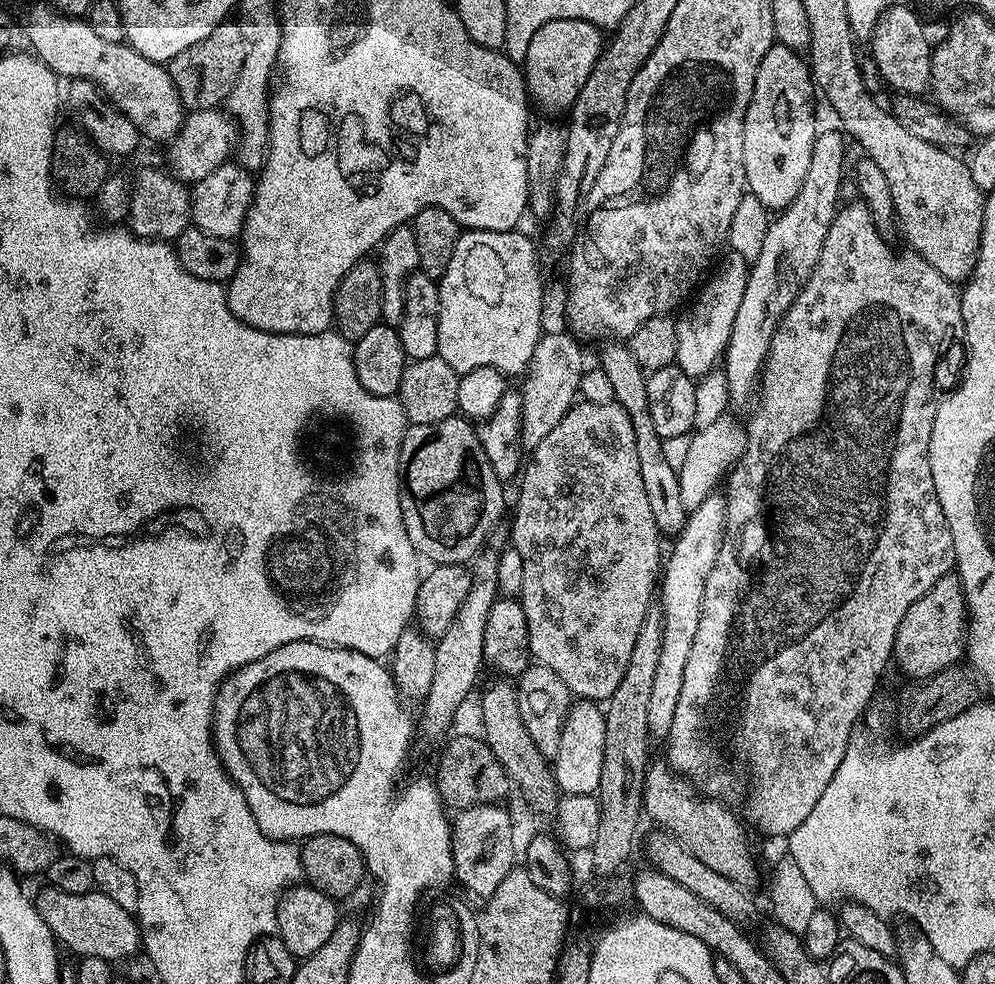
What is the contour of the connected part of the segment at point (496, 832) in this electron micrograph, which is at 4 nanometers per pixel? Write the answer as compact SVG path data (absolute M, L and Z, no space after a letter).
M475 804L474 807L461 809L451 823L455 879L481 900L487 900L494 894L506 874L515 867L518 858L514 824L509 812L503 808L495 804Z

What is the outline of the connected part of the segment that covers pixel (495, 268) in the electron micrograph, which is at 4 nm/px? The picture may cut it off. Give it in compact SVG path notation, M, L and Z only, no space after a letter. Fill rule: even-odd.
M486 230L461 231L454 246L454 254L446 270L438 277L440 309L438 310L438 346L436 355L457 374L474 371L479 367L493 367L504 377L523 377L528 371L534 346L538 346L545 331L544 284L540 281L540 266L536 262L536 248L520 230L487 232Z

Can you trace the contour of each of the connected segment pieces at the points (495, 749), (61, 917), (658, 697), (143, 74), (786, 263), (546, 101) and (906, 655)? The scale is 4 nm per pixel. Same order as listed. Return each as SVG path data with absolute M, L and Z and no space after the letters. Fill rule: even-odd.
M496 678L496 681L480 696L480 724L484 727L482 738L506 770L513 785L524 795L524 800L540 816L551 817L558 803L556 775L552 773L549 757L534 746L526 725L522 723L522 714L518 710L516 685L511 679Z
M44 886L34 896L34 903L53 936L63 947L65 944L70 951L76 952L77 957L93 956L109 962L124 962L141 951L142 937L137 917L122 910L122 906L106 898L106 894L95 890L86 894L66 894L57 888Z
M713 494L688 514L684 529L671 541L672 553L667 553L662 564L662 577L658 584L658 607L664 614L662 626L662 646L658 650L658 666L654 673L654 686L650 689L650 706L647 707L648 730L653 737L667 737L670 722L674 722L674 710L678 707L678 690L682 690L682 674L686 671L686 662L690 659L690 650L694 646L694 637L698 630L698 617L702 615L702 594L706 594L706 578L718 558L720 543L724 537L724 496Z
M47 3L44 4L34 5L29 10L24 24L22 20L23 35L24 32L28 35L29 46L27 45L27 47L40 61L57 78L63 78L65 81L89 80L90 83L95 84L100 95L106 97L119 112L126 114L126 118L130 118L130 122L134 122L134 126L145 141L153 140L154 143L164 146L175 140L178 130L184 124L186 109L170 78L167 67L150 58L142 58L142 54L138 54L138 50L134 50L127 42L123 44L106 42L96 31L90 30L87 19L66 16Z
M835 130L817 131L814 150L810 154L810 167L806 170L806 179L802 181L802 190L798 190L798 198L783 208L777 220L775 217L769 223L766 239L762 242L762 254L751 261L748 269L746 294L742 294L738 315L734 317L734 330L730 330L730 342L722 353L722 371L733 409L753 399L780 319L800 293L800 287L810 278L818 262L818 254L822 254L822 242L826 242L826 234L836 217L836 199L840 196L840 182L844 176L846 136L843 131Z
M554 19L539 27L527 46L526 58L522 62L529 99L550 113L565 113L572 107L586 84L594 63L603 52L603 31L582 19Z
M949 574L938 578L938 582L898 622L898 630L894 638L892 655L906 675L913 681L925 680L927 676L938 674L942 670L961 663L966 652L966 621L968 606L964 602L964 591L960 585L960 577Z

